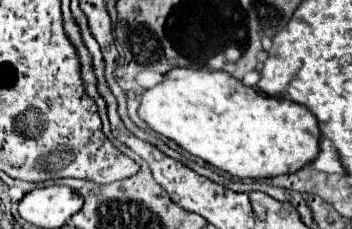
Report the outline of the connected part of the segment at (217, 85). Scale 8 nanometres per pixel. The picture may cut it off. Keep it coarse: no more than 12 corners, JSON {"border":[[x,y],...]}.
{"border":[[169,71],[153,131],[241,179],[319,153],[307,107],[225,71]]}

